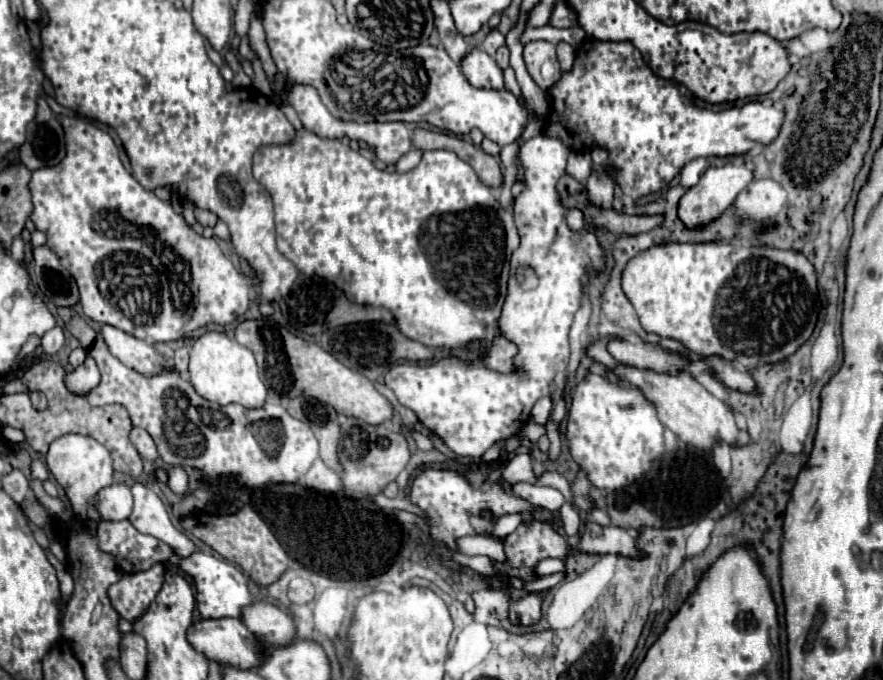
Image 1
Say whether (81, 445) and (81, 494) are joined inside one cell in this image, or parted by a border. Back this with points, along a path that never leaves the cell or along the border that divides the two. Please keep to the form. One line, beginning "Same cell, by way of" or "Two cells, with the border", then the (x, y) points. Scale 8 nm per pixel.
Same cell, by way of (83, 466), (88, 482)

